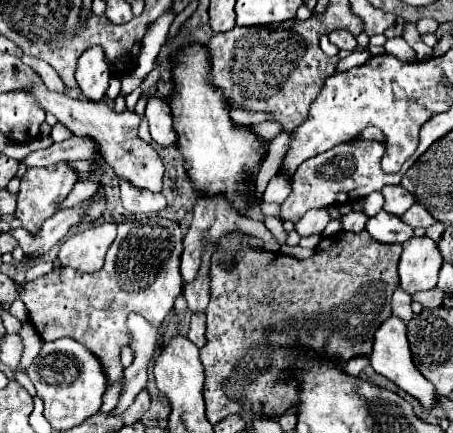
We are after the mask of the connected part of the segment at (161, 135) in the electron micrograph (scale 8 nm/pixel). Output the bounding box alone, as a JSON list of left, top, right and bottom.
[145,97,177,147]

